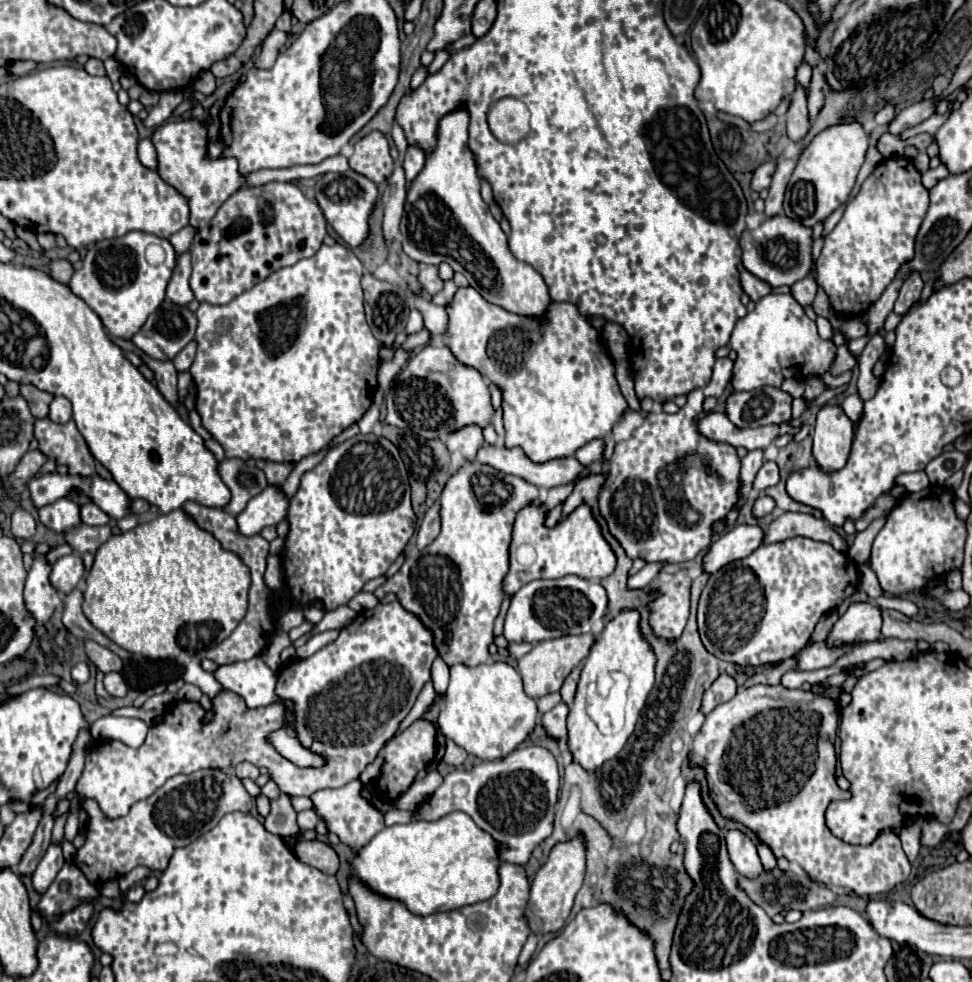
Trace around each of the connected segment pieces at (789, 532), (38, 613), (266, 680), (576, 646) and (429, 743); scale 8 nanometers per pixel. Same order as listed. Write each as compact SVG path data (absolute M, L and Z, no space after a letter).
M780 513L764 531L764 543L780 543L790 537L808 537L814 541L830 543L838 551L846 549L846 541L832 527L826 527L822 519L806 513Z
M36 555L24 587L26 609L32 611L38 625L46 623L52 617L58 601L62 601L62 595L50 583L50 571L52 565L46 561L46 555Z
M254 657L250 661L240 661L232 665L222 665L214 677L222 683L224 689L234 691L240 695L250 709L282 703L284 705L284 717L286 717L286 729L294 733L294 711L292 701L278 699L276 695L276 679L278 673L272 671L262 663L262 657Z
M566 635L566 637L558 637L558 639L540 641L538 645L534 645L534 649L530 653L526 653L522 659L518 659L518 673L524 681L524 691L532 699L560 691L568 673L590 653L592 643L594 643L594 635Z
M420 719L416 721L412 727L408 727L404 733L396 735L394 739L390 739L384 747L384 765L382 765L382 775L378 779L378 787L380 787L380 793L388 799L396 799L400 797L402 793L408 791L408 787L412 785L414 777L418 771L422 771L426 765L432 763L434 759L434 753L436 753L436 729L434 725L430 725L428 721Z

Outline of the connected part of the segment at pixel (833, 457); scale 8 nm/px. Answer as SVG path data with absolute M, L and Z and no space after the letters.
M826 405L816 415L816 427L814 427L814 457L822 471L830 473L840 467L844 467L850 447L852 447L852 435L854 423L848 419L842 407L838 405Z

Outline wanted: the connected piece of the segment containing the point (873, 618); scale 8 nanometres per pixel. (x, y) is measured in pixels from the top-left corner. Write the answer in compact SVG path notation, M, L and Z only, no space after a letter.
M854 603L850 609L834 623L826 637L828 647L856 645L864 641L880 639L882 617L880 609L872 603Z

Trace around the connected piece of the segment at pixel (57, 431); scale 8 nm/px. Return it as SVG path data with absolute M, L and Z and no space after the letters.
M48 417L38 419L34 423L34 435L40 443L38 449L60 465L68 465L72 475L94 475L94 459L74 421L52 423Z

